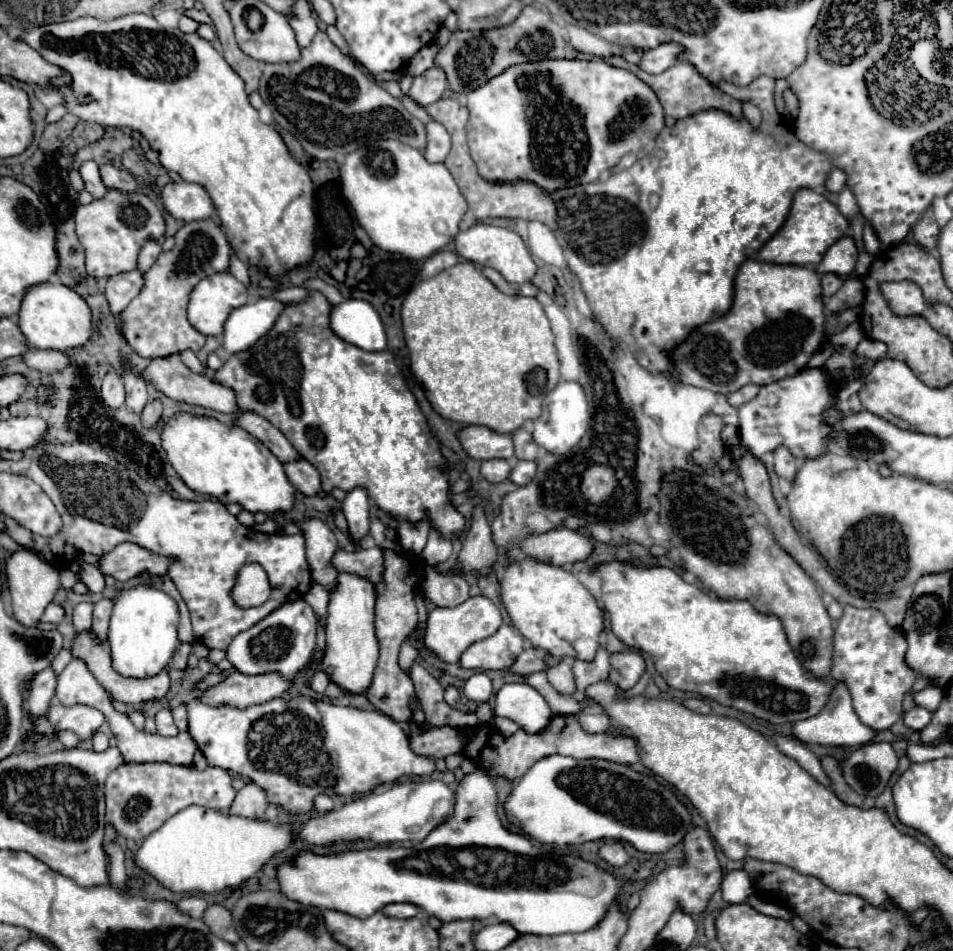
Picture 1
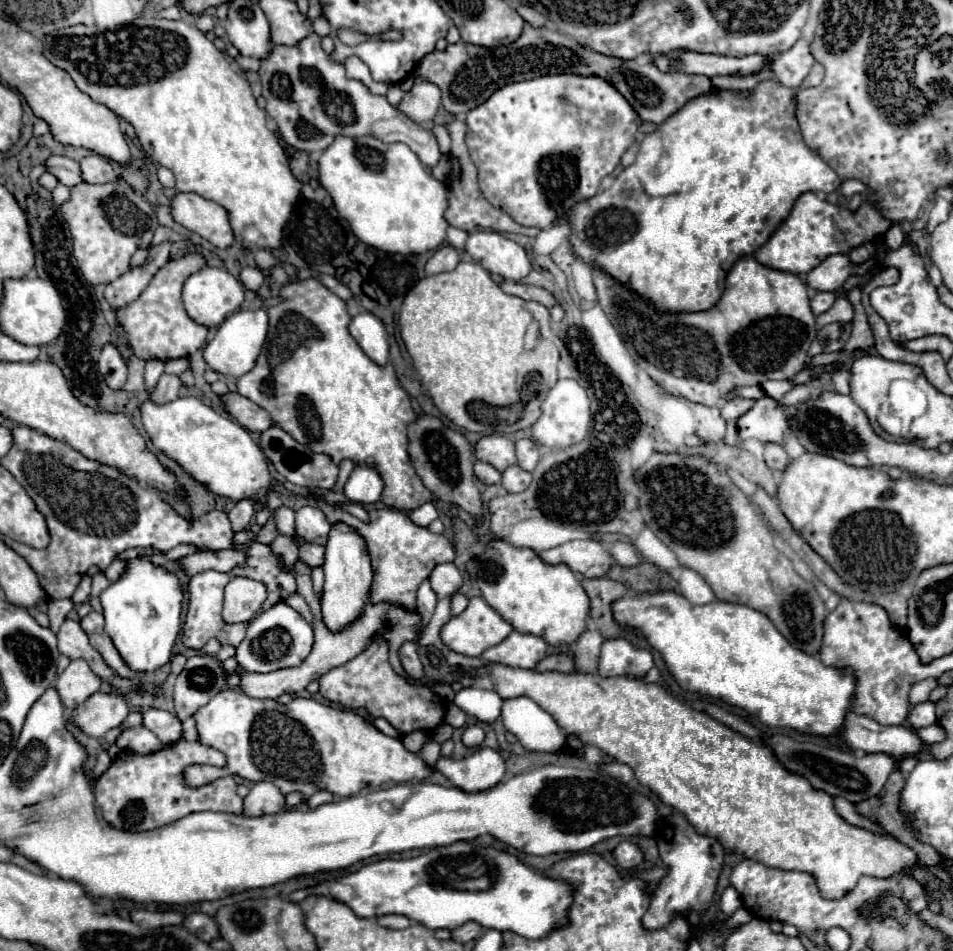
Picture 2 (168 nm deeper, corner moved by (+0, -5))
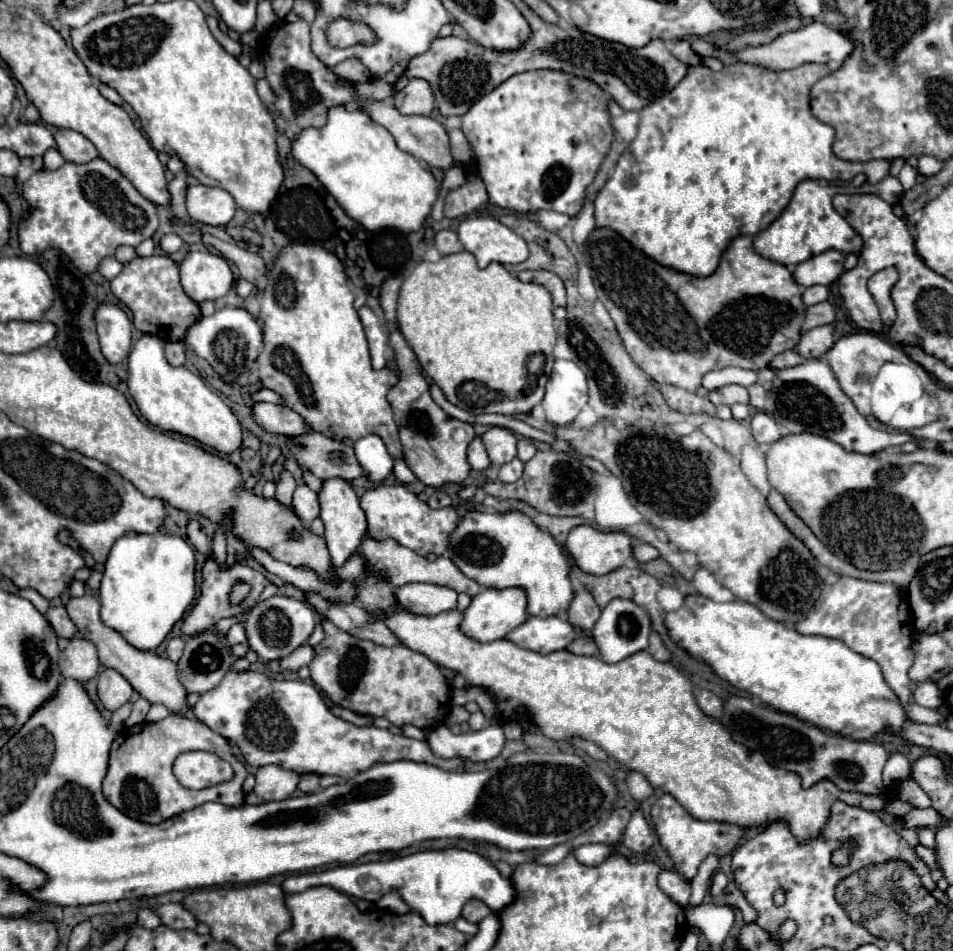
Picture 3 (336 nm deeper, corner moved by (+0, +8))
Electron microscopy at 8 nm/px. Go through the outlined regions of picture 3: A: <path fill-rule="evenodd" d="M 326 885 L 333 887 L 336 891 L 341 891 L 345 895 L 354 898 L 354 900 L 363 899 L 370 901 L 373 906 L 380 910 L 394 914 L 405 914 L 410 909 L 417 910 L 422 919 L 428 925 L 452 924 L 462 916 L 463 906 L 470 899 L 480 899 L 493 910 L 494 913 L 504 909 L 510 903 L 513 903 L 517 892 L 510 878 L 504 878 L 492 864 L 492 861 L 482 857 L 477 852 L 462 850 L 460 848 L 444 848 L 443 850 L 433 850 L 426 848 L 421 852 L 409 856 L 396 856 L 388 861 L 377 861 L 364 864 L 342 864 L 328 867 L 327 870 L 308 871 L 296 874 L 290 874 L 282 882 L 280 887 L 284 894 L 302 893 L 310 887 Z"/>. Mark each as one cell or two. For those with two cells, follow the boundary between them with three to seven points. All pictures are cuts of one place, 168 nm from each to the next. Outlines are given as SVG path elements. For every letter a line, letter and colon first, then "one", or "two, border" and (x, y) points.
A: two, border (375, 905), (389, 890), (394, 889), (410, 908)

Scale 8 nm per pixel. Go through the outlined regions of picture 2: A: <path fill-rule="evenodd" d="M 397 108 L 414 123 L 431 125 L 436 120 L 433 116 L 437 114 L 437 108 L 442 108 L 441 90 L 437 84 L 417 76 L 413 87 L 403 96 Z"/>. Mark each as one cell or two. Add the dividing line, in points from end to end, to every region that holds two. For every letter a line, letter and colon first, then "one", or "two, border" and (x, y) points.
A: one

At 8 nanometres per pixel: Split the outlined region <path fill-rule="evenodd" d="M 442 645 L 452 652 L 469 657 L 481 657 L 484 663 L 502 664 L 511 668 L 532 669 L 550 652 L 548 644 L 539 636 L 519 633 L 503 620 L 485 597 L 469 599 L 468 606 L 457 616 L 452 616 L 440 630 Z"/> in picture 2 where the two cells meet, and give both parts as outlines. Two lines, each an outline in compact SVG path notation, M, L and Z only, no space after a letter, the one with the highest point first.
M475 596L469 599L468 606L461 614L452 616L446 624L443 624L440 638L442 645L447 646L452 652L469 657L481 657L483 651L500 644L513 630L513 626L501 618L498 612L487 603L485 597Z
M514 629L500 644L483 651L481 658L484 663L532 669L549 652L550 648L543 638L533 634L519 633Z

